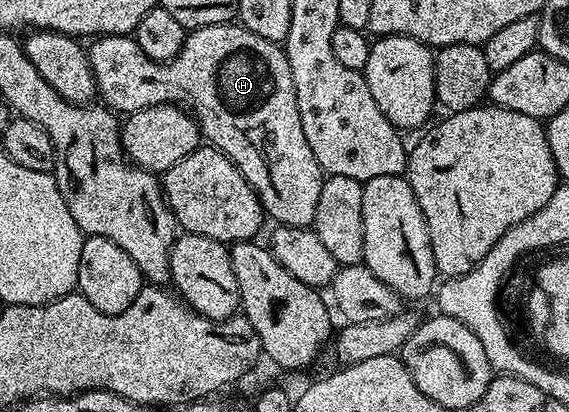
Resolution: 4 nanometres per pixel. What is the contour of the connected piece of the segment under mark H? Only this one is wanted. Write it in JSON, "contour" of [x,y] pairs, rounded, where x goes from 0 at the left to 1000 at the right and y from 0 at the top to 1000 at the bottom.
{"contour":[[[404,53],[401,58],[380,58],[378,63],[357,63],[355,68],[341,68],[325,90],[325,109],[318,117],[304,146],[288,150],[258,141],[258,131],[251,131],[251,121],[244,121],[239,95],[232,85],[216,87],[179,87],[172,85],[162,100],[163,109],[155,109],[156,158],[163,172],[163,187],[170,201],[170,233],[197,269],[207,277],[225,277],[243,272],[253,262],[265,257],[279,257],[281,252],[309,252],[323,257],[343,284],[351,313],[353,328],[374,357],[381,359],[411,396],[411,400],[425,417],[427,432],[439,444],[464,505],[464,522],[489,546],[510,544],[520,553],[540,553],[548,546],[554,529],[554,500],[561,500],[561,461],[564,459],[564,439],[568,420],[561,393],[554,393],[554,374],[547,374],[547,354],[540,354],[540,333],[533,328],[533,296],[525,296],[525,257],[518,238],[518,199],[511,189],[511,160],[501,138],[501,119],[492,104],[471,97],[469,92],[455,92],[455,83],[448,83],[441,73],[424,66],[422,56]]]}

